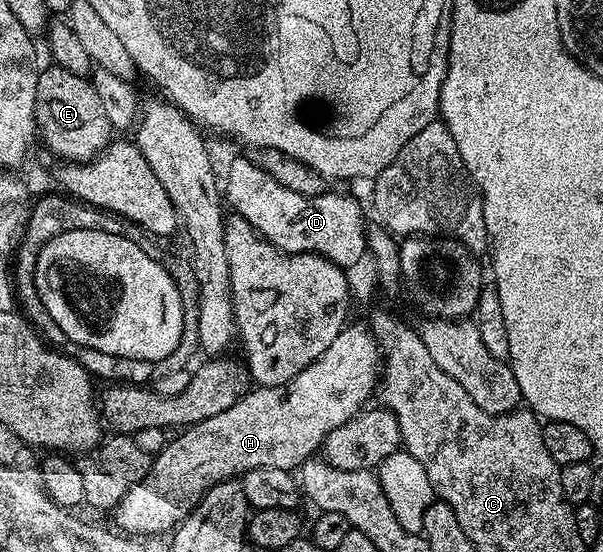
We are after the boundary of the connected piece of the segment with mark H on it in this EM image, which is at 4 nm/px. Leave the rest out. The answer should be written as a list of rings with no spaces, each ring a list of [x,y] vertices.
[[[346,324],[340,335],[327,347],[324,357],[311,363],[295,379],[282,385],[262,385],[253,387],[242,395],[227,410],[213,418],[190,425],[177,437],[168,442],[161,450],[160,460],[181,461],[185,472],[185,481],[189,485],[198,485],[201,491],[211,488],[218,481],[244,475],[250,469],[279,468],[296,470],[305,464],[322,448],[331,431],[343,427],[352,417],[370,404],[369,396],[374,396],[379,385],[379,346],[372,332],[361,325]]]

